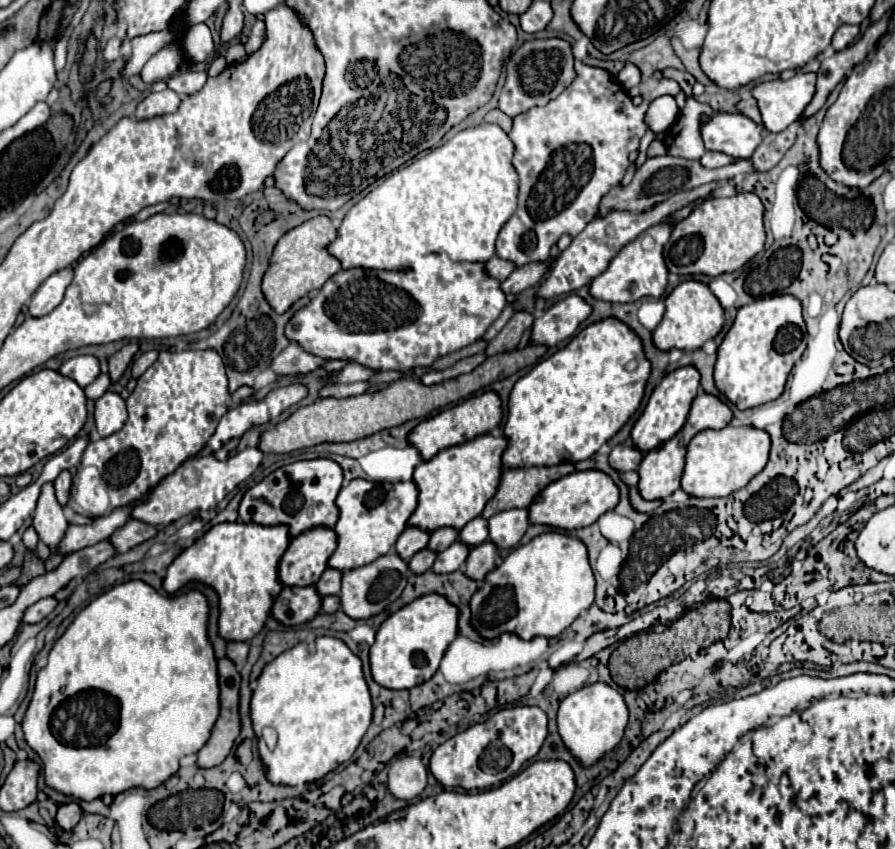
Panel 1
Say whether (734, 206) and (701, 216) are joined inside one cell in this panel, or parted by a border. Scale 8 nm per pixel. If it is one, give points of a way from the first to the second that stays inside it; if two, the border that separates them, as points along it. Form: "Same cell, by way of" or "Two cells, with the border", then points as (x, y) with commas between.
Same cell, by way of (720, 216)

